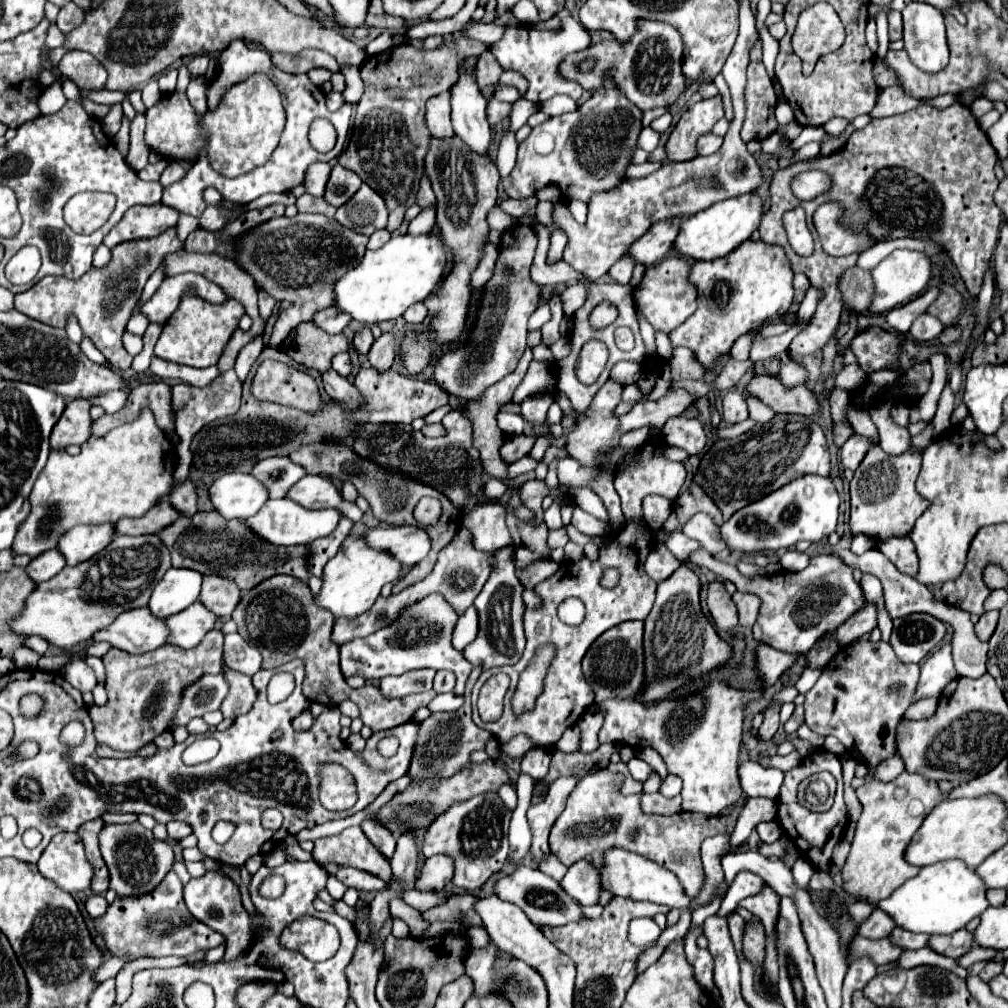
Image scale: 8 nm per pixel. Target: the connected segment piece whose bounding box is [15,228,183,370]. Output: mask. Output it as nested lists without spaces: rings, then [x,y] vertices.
[[[169,228],[157,238],[121,242],[111,250],[111,260],[107,266],[91,268],[79,280],[67,280],[65,276],[45,276],[27,292],[15,296],[15,310],[55,328],[65,328],[69,314],[73,314],[85,336],[103,352],[109,366],[117,370],[129,370],[131,356],[125,352],[121,342],[125,324],[129,322],[131,312],[141,298],[147,278],[159,266],[163,256],[179,250],[183,250],[183,242],[177,238],[177,228]]]

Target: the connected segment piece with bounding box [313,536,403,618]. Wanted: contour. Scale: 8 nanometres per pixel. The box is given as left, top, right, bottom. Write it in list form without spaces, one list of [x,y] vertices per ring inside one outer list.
[[[345,538],[337,556],[333,556],[323,568],[323,586],[317,596],[313,596],[315,604],[323,610],[329,610],[335,618],[357,618],[367,612],[377,596],[381,594],[383,584],[397,582],[403,566],[387,552],[371,550],[365,546],[363,538]]]

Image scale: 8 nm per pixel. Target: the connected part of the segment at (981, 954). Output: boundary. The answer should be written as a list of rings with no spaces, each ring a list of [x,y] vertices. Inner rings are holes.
[[[975,946],[975,948],[971,948],[963,958],[959,958],[959,960],[957,960],[957,964],[959,964],[959,966],[963,966],[963,968],[969,968],[971,964],[975,964],[975,962],[979,962],[979,960],[991,960],[991,958],[995,958],[995,954],[997,954],[995,950]]]

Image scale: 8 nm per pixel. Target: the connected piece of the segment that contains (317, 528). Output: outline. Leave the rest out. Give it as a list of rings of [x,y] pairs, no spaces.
[[[289,498],[281,500],[267,500],[263,508],[245,520],[247,526],[251,526],[251,532],[255,532],[261,540],[267,540],[269,544],[275,546],[297,546],[297,544],[307,544],[317,538],[323,538],[331,534],[337,528],[339,522],[339,512],[337,510],[305,510],[303,506],[295,504]]]

